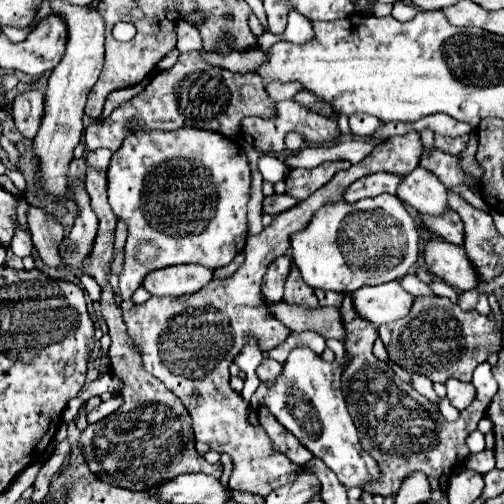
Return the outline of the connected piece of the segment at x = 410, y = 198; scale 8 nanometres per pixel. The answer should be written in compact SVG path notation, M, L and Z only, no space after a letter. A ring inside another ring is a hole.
M421 166L405 176L397 196L403 204L415 208L419 214L441 216L449 210L445 184L433 172Z

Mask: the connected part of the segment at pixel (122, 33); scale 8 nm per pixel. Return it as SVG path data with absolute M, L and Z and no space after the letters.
M119 22L113 27L112 34L119 41L130 41L136 35L136 28L133 23Z

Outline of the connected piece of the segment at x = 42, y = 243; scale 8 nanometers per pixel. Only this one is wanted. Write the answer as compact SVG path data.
M29 204L27 208L27 224L31 230L33 246L41 254L43 262L53 268L65 268L59 256L59 242L63 240L63 226L41 206Z

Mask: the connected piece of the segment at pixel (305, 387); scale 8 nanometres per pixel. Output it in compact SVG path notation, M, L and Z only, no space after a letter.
M297 346L283 366L283 372L273 382L263 382L251 398L253 408L269 406L273 416L319 460L329 466L345 488L365 488L381 478L377 462L361 448L357 428L347 412L341 394L341 374L347 368L349 358L343 364L325 362L321 356L305 346Z

